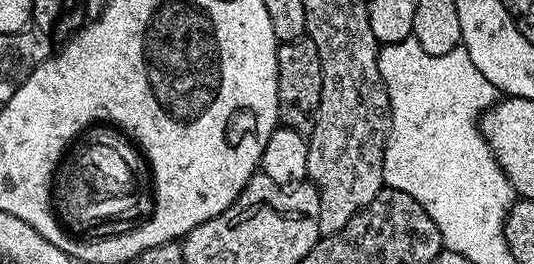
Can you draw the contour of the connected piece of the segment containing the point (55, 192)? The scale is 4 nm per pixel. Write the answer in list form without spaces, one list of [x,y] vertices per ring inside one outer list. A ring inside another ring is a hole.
[[[105,116],[85,122],[74,136],[70,136],[70,140],[74,142],[74,164],[66,166],[62,174],[54,174],[54,186],[46,192],[46,208],[48,218],[52,218],[52,226],[56,226],[68,242],[101,246],[113,238],[136,233],[136,229],[151,224],[156,218],[156,210],[161,206],[160,178],[152,155],[148,154],[140,138],[131,134],[128,126]]]

